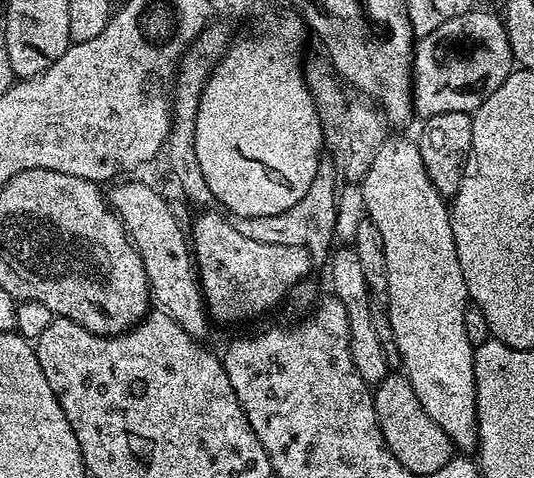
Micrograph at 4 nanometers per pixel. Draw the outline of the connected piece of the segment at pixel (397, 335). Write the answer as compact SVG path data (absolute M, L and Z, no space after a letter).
M408 138L384 139L370 172L366 172L360 186L365 197L368 219L382 232L382 248L386 256L386 280L388 293L386 309L390 328L394 328L394 340L398 344L400 366L404 377L410 380L414 396L426 408L426 416L450 436L453 447L460 452L472 452L480 441L476 419L476 381L474 380L473 345L466 336L464 313L470 304L466 280L458 264L458 252L454 244L452 215L449 203L438 192L428 175L422 152L415 141Z

